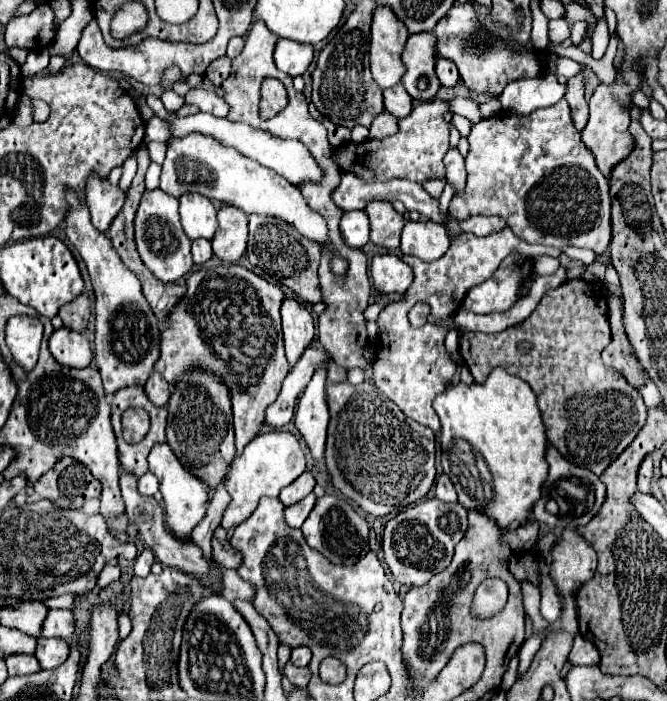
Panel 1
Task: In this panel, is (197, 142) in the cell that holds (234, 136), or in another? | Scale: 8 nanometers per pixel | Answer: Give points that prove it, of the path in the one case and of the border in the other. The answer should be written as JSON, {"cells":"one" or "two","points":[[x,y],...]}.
{"cells":"two","points":[[172,137],[182,137],[192,132],[210,135],[223,143],[223,145],[237,149],[245,157],[257,161],[257,163],[272,169],[275,173]]}

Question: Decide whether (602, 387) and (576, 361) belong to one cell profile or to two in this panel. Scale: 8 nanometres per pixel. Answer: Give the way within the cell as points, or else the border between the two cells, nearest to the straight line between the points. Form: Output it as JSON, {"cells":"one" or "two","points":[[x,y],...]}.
{"cells":"one","points":[[583,377]]}

